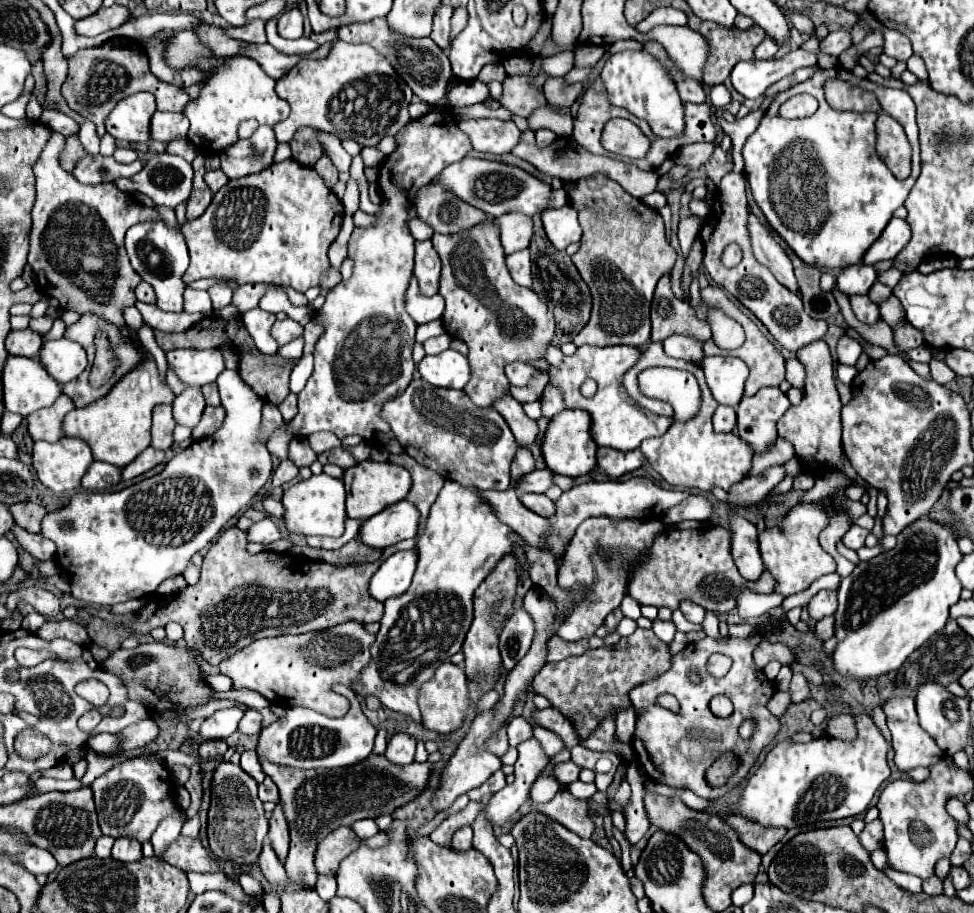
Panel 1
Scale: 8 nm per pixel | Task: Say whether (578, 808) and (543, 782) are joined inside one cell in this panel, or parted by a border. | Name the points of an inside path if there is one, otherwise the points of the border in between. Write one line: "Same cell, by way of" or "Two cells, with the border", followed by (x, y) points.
Two cells, with the border (531, 802), (537, 804), (548, 803), (548, 801), (551, 801), (555, 797), (555, 794), (559, 791), (560, 787)

